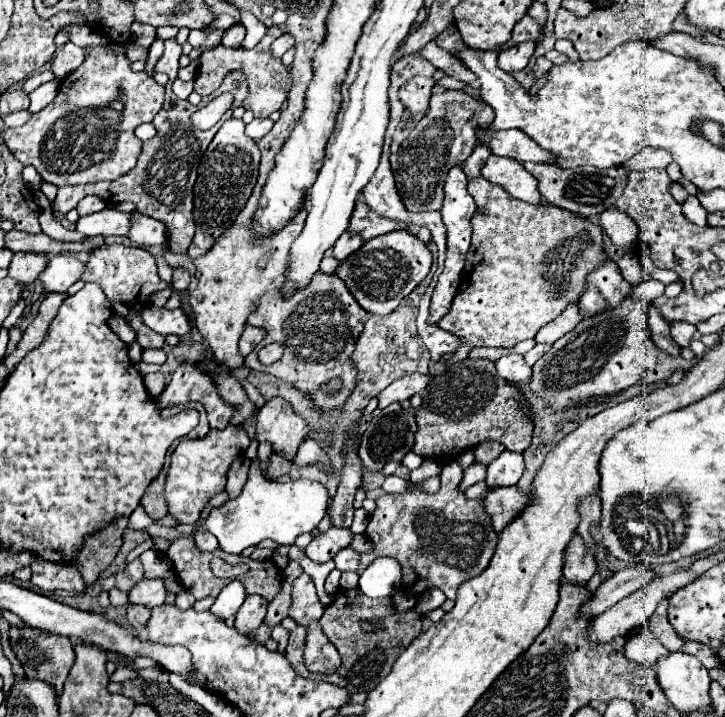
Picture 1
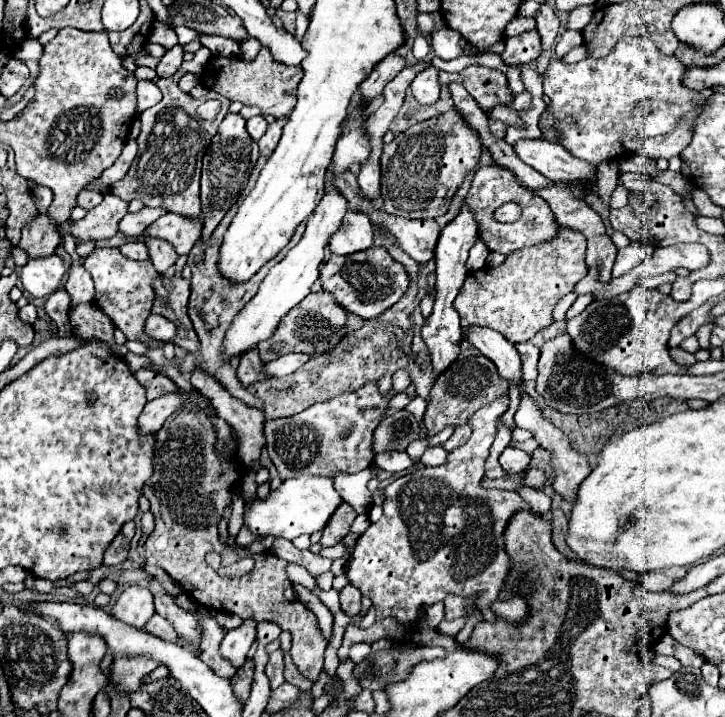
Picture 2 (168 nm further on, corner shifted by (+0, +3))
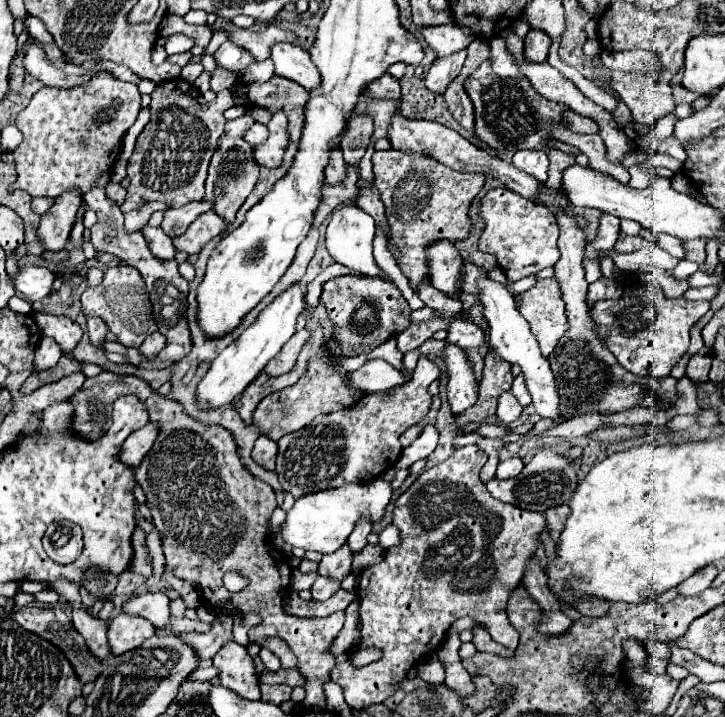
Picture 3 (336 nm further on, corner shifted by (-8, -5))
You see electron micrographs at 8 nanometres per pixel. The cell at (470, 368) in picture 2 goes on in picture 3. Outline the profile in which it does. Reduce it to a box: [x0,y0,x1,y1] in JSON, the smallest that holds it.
[456,349,514,427]

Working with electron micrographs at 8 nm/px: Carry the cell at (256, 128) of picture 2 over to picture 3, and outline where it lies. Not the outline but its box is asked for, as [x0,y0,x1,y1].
[244,123,268,145]

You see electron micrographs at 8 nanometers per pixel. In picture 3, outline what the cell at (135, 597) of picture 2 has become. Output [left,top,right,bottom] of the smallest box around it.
[108,615,154,655]

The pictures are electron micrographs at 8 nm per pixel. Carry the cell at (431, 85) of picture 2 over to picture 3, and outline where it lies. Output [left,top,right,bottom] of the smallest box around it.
[426,49,466,93]

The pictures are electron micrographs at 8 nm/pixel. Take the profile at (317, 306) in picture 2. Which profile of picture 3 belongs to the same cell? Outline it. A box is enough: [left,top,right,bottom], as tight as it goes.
[264,329,308,377]

